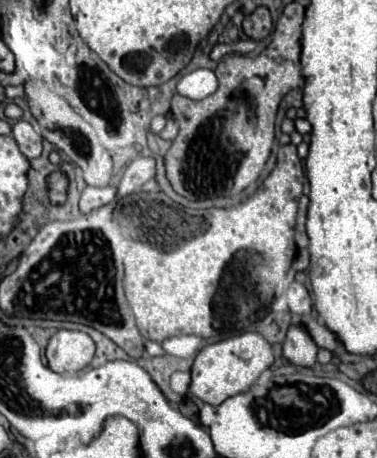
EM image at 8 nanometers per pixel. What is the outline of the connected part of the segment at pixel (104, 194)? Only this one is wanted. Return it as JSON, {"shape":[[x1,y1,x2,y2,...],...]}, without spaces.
{"shape":[[86,187,82,191,82,197,80,197,80,211,88,213,88,211,94,211,96,207,108,205,114,199,114,193,116,193,114,187,106,187,106,189]]}

